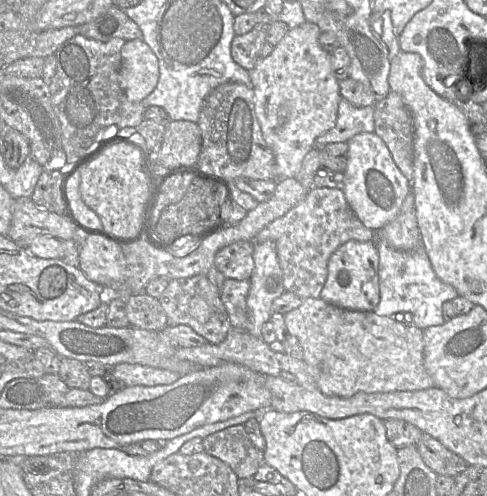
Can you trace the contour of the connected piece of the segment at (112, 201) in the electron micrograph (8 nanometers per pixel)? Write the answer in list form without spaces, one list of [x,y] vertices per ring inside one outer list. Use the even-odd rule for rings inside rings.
[[[125,142],[115,143],[80,171],[81,197],[99,216],[103,227],[101,229],[116,237],[135,235],[140,227],[141,212],[149,191],[148,179],[141,167],[139,150]]]

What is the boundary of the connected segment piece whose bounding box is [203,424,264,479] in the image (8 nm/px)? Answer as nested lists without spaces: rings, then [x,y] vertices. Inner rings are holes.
[[[244,424],[227,427],[203,439],[204,451],[226,463],[239,479],[251,478],[264,463],[264,452],[250,441]]]

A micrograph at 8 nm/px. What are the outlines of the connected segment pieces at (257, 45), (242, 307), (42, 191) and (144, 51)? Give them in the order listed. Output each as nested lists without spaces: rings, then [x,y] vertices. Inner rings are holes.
[[[257,23],[248,33],[236,35],[231,43],[231,56],[241,67],[251,71],[257,61],[258,53],[266,42],[266,25]]]
[[[226,278],[220,298],[227,310],[231,325],[234,329],[248,328],[246,299],[250,290],[250,279],[235,280]]]
[[[43,170],[31,200],[40,208],[58,215],[65,215],[64,204],[60,193],[61,172]]]
[[[142,39],[126,41],[121,49],[120,86],[130,102],[142,102],[159,79],[158,59]]]

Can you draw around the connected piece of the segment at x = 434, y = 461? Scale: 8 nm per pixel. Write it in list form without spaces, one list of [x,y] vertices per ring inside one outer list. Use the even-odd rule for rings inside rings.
[[[422,434],[416,448],[425,464],[437,475],[455,477],[469,466],[462,457],[428,434]]]

